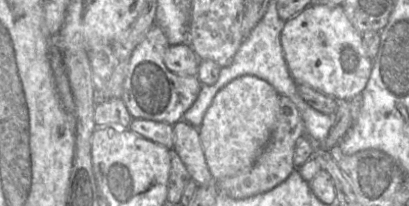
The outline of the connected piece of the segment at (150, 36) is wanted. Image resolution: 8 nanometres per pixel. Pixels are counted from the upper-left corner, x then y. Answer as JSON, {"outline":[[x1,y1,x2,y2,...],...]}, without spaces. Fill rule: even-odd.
{"outline":[[153,25,132,52,121,99,133,118,165,122,174,126,183,119,199,96,202,84,197,76,173,73,166,67,164,54,169,45,162,28]]}

